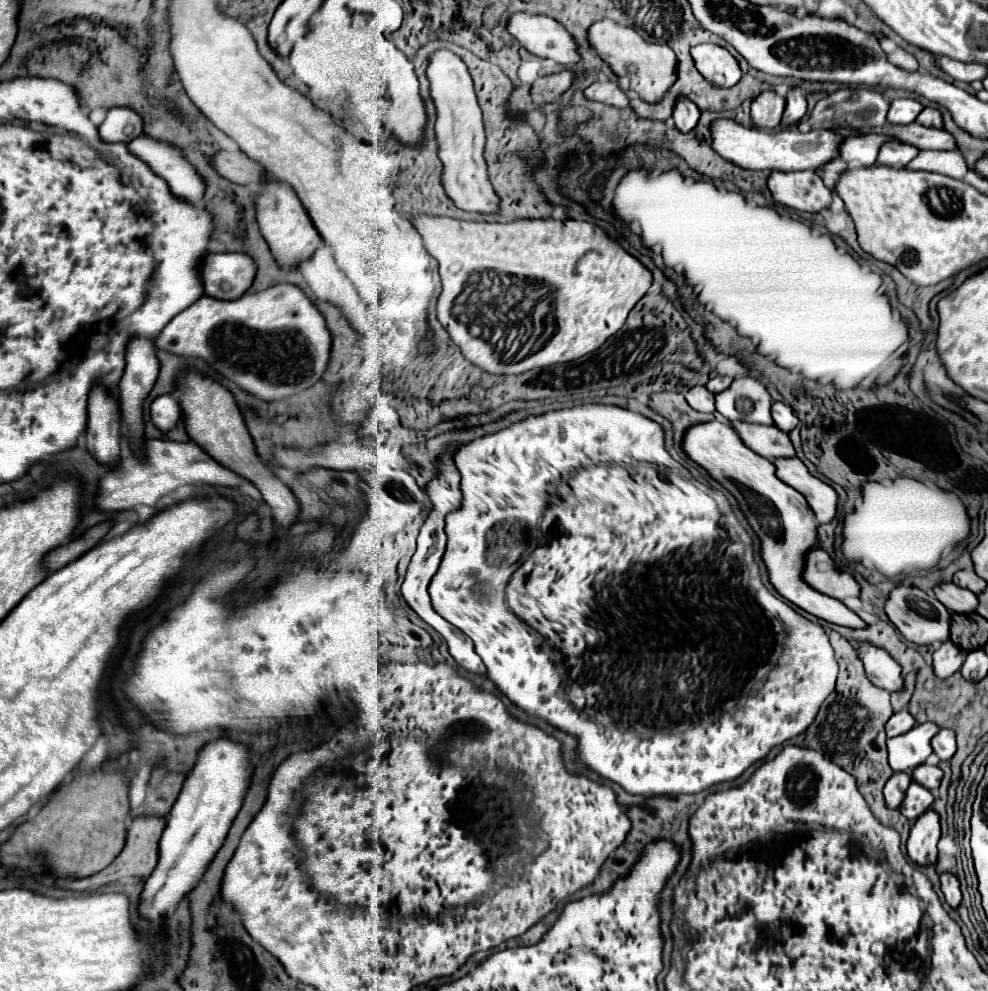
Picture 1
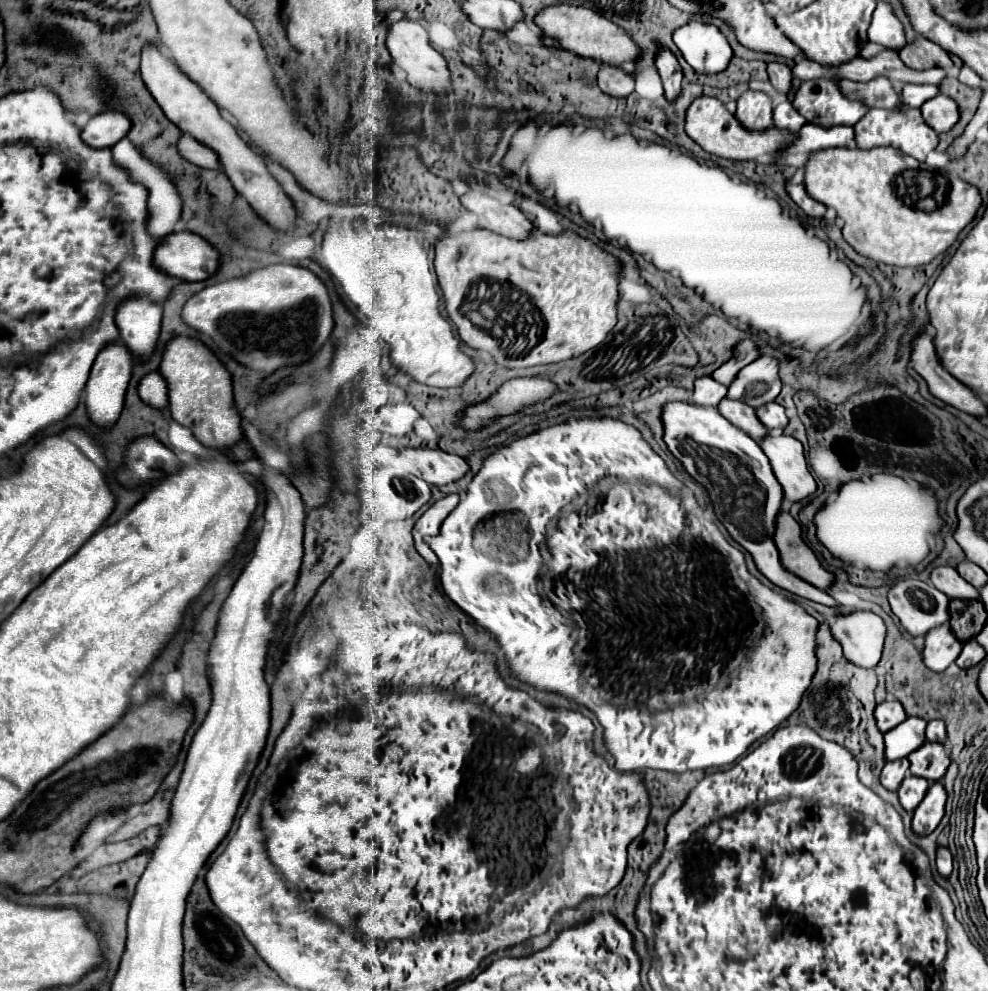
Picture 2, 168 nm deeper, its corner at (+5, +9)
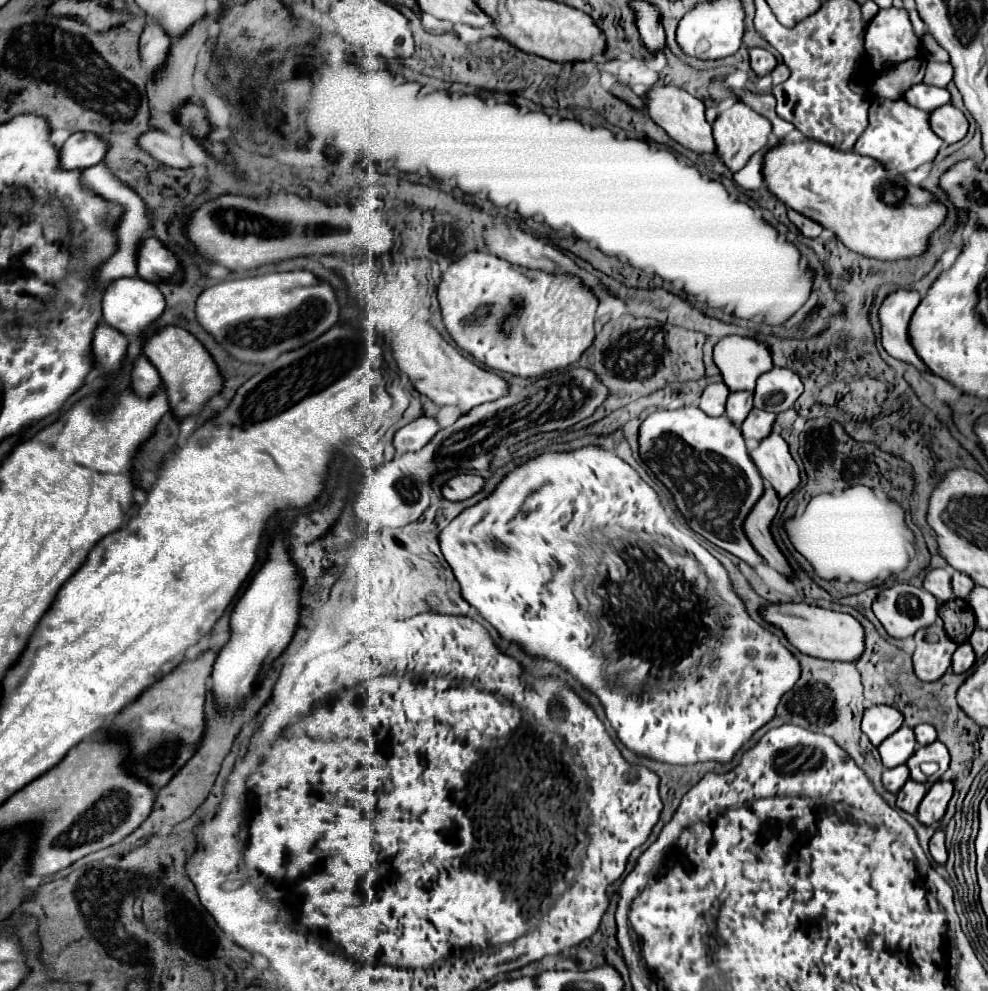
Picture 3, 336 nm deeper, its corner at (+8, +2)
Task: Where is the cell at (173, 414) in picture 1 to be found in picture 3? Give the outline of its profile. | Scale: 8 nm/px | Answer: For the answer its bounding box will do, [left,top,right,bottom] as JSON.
[131,356,161,396]

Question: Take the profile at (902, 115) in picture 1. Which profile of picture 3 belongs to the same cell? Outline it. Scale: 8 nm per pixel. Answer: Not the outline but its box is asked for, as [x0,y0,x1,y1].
[905,82,951,112]

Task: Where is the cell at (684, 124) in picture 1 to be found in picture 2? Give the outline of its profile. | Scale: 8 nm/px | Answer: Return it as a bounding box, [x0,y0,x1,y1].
[656,49,682,103]

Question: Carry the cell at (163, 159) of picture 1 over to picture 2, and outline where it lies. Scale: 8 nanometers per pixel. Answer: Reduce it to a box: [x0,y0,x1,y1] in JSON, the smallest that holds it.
[112,137,182,237]

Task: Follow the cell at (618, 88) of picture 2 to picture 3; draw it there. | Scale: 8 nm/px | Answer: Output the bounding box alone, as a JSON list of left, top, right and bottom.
[605,56,659,88]

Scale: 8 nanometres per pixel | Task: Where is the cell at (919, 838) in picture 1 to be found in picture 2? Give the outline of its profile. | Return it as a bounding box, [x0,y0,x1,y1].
[912,783,946,837]

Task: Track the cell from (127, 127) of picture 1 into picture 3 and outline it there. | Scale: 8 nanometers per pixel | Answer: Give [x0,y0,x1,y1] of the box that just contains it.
[59,132,107,170]

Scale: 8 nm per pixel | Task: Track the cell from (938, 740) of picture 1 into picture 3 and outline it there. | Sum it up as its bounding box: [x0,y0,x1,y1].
[913,724,937,746]

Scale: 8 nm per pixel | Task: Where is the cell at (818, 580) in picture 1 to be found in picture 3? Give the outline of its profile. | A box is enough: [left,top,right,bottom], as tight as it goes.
[743,484,791,576]

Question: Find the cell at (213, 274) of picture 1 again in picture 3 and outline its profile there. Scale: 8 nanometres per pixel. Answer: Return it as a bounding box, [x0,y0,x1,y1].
[139,238,183,282]

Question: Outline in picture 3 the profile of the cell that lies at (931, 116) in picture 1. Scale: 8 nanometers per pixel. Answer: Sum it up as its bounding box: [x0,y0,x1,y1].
[931,104,969,144]

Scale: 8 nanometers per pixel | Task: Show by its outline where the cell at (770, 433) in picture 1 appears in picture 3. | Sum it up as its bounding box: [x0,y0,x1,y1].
[725,390,753,426]

